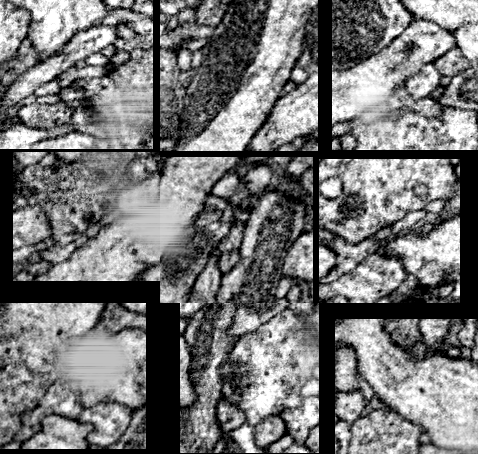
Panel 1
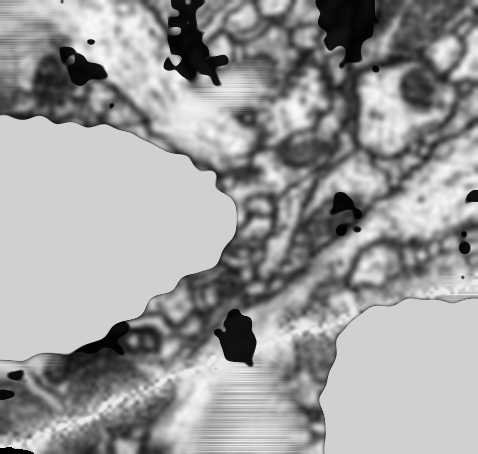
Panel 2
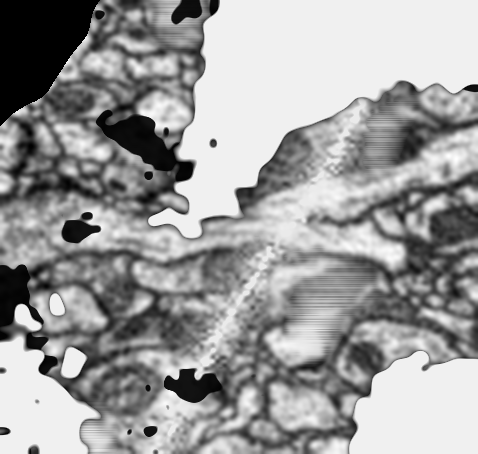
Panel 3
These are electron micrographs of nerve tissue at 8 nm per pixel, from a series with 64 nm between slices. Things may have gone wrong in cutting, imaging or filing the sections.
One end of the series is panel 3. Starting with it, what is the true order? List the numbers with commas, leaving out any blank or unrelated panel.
3, 1, 2

